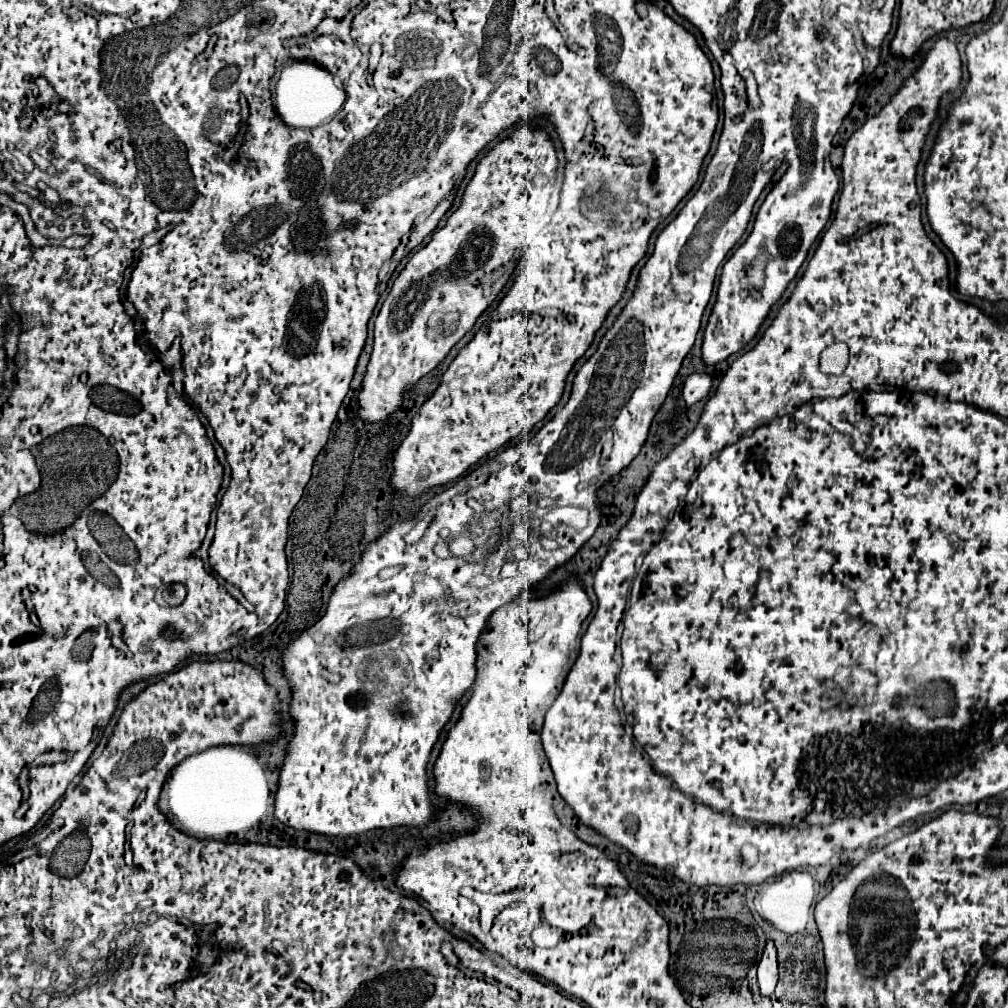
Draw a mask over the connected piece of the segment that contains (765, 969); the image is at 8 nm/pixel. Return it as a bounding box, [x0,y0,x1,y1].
[759,940,779,998]

